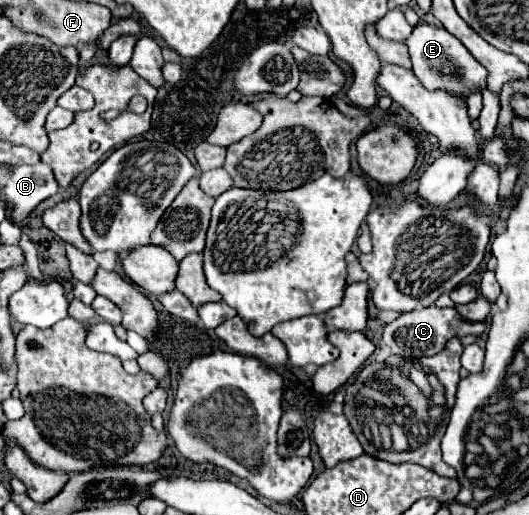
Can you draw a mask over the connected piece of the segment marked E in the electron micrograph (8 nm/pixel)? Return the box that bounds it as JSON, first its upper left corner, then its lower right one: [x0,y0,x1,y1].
[406,24,488,98]

